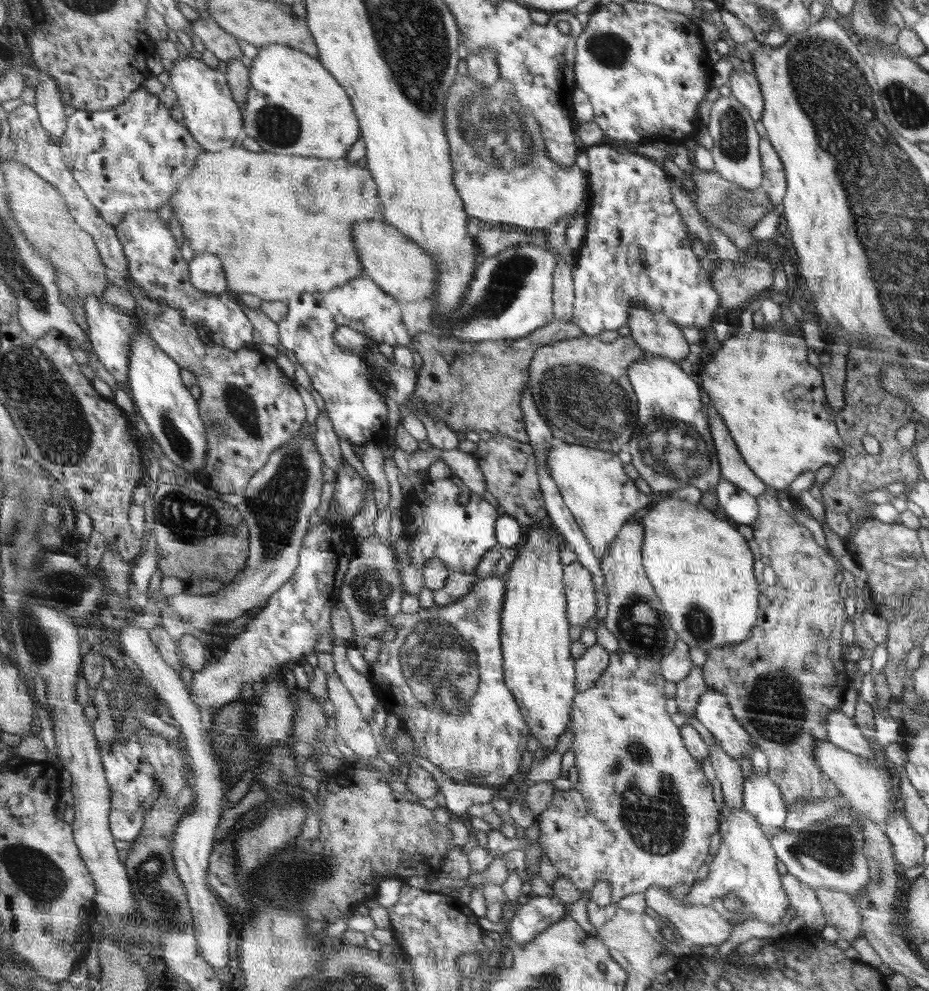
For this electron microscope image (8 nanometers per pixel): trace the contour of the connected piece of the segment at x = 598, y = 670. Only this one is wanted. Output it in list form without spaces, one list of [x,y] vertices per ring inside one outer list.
[[[595,643],[586,649],[576,662],[578,688],[580,690],[587,690],[595,685],[603,672],[610,666],[611,654]]]

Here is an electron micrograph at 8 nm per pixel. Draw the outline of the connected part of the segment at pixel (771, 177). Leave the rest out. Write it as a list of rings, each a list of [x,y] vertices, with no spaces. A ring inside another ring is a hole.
[[[764,138],[759,144],[759,152],[763,161],[763,184],[761,185],[770,198],[770,202],[776,205],[782,203],[786,192],[786,174],[778,154],[774,151],[772,144]]]

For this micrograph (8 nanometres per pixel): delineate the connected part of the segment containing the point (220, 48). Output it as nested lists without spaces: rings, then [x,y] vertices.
[[[202,18],[202,20],[191,20],[192,27],[196,31],[200,43],[212,51],[219,59],[226,63],[232,60],[241,60],[243,52],[238,37],[228,32],[216,19]]]

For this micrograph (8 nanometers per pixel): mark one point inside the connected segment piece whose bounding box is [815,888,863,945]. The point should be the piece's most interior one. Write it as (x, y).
(842, 913)

